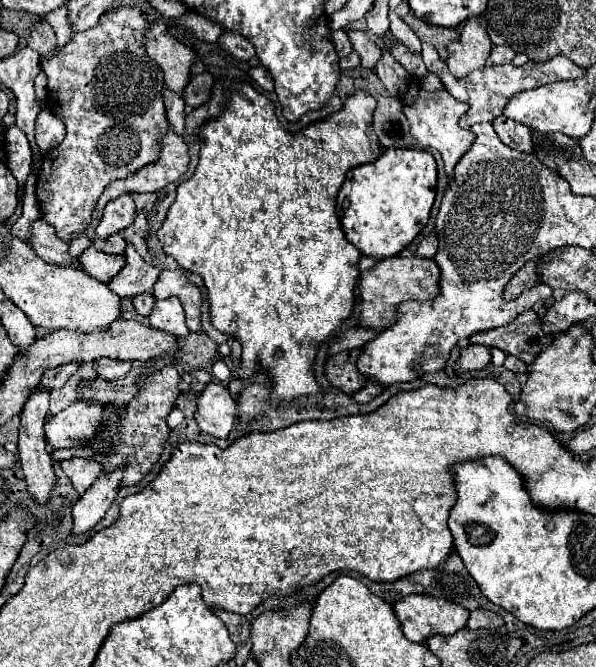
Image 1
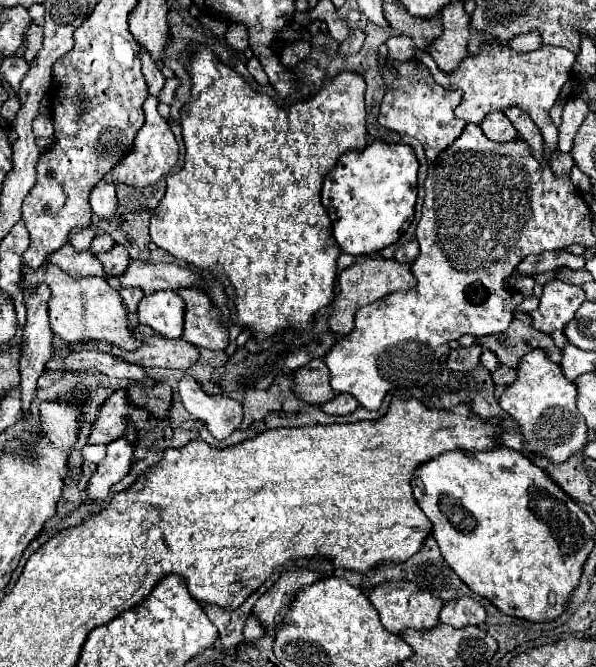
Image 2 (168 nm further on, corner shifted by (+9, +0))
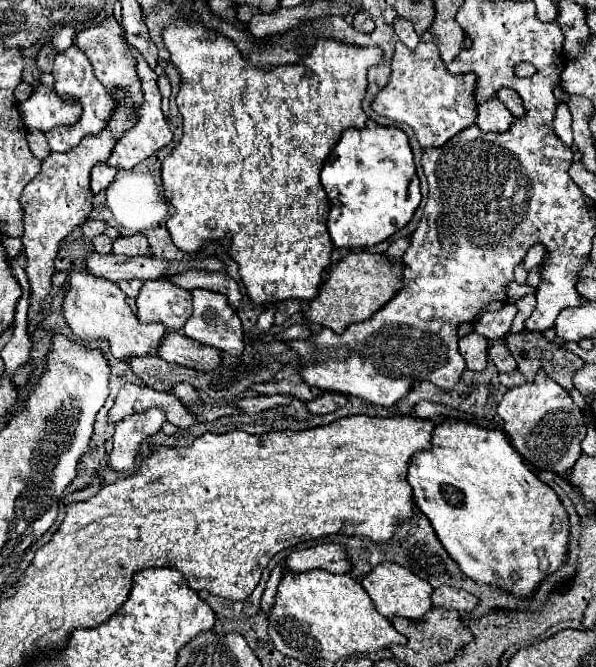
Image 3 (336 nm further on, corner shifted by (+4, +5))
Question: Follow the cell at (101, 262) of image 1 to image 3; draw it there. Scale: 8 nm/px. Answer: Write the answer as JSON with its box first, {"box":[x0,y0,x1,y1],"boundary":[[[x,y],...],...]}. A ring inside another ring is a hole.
{"box":[113,235,149,255],"boundary":[[[131,235],[131,237],[117,237],[113,241],[113,253],[115,255],[149,255],[149,243],[143,235]]]}

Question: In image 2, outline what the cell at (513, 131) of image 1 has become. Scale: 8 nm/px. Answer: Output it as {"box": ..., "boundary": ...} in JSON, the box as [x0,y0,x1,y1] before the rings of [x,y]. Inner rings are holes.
{"box":[480,112,518,142],"boundary":[[[490,112],[482,120],[480,128],[484,130],[486,138],[490,138],[492,142],[512,142],[518,138],[516,128],[510,124],[510,120],[502,112]]]}

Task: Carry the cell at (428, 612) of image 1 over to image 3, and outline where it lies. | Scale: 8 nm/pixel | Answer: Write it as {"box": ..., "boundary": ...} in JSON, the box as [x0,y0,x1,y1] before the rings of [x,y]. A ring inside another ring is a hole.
{"box":[361,563,433,619],"boundary":[[[381,563],[379,567],[375,567],[371,573],[367,573],[361,579],[361,585],[367,591],[367,595],[371,597],[371,601],[375,603],[377,611],[381,615],[385,615],[387,619],[391,619],[393,615],[401,615],[401,617],[407,617],[407,619],[421,619],[431,609],[433,587],[427,581],[419,579],[417,575],[409,573],[401,565]]]}

